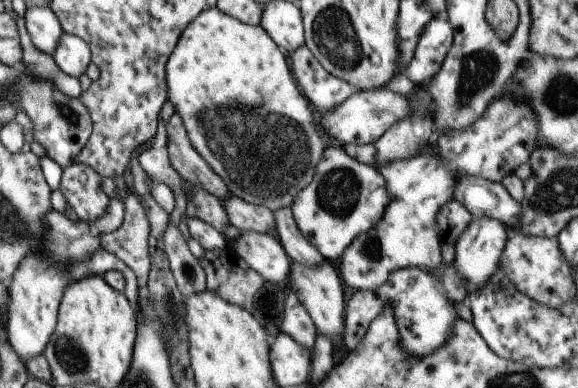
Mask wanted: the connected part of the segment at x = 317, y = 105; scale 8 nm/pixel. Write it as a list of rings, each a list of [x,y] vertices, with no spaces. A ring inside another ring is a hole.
[[[304,43],[287,56],[287,62],[295,83],[316,115],[342,104],[351,95],[349,84],[329,75]]]

